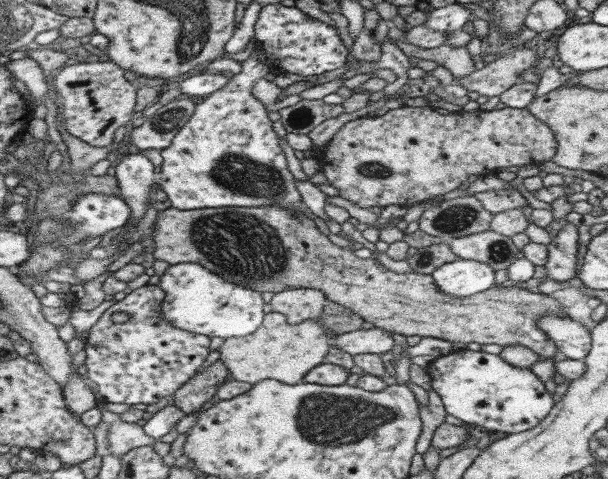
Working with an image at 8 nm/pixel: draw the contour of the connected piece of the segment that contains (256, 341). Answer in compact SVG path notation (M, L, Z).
M270 312L264 316L260 327L250 336L226 339L218 349L220 360L226 365L231 379L258 384L263 380L277 380L287 385L297 385L318 365L326 362L330 337L317 319L304 320L296 325L288 323L283 313Z

